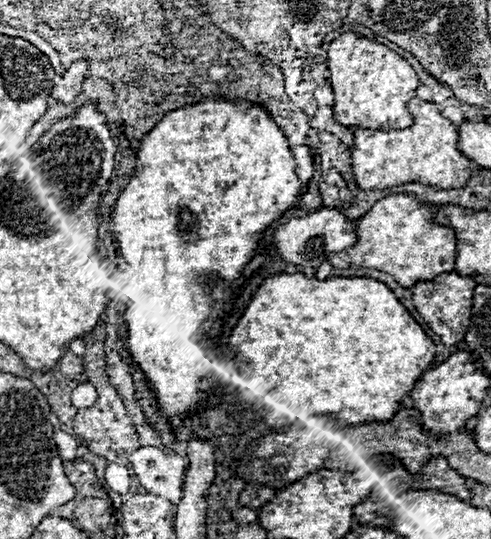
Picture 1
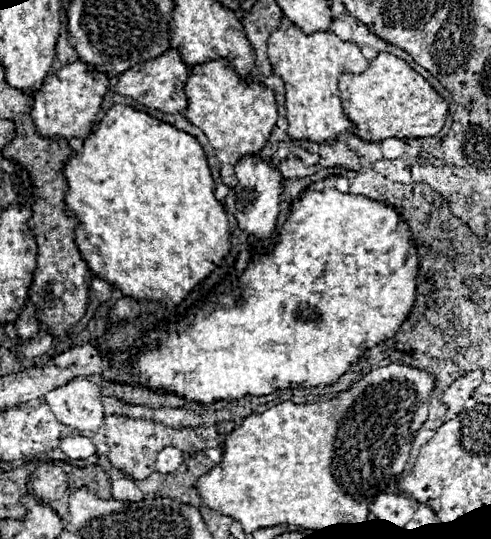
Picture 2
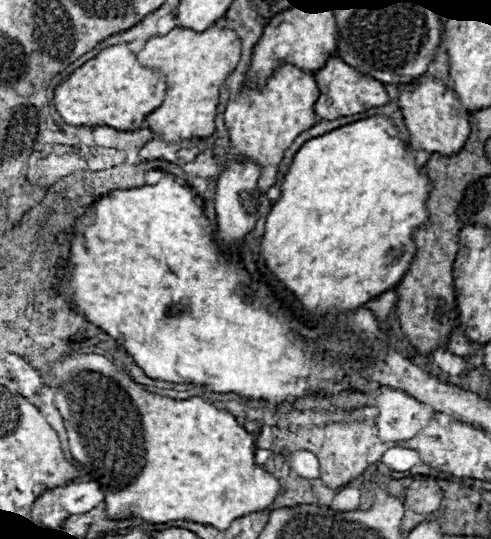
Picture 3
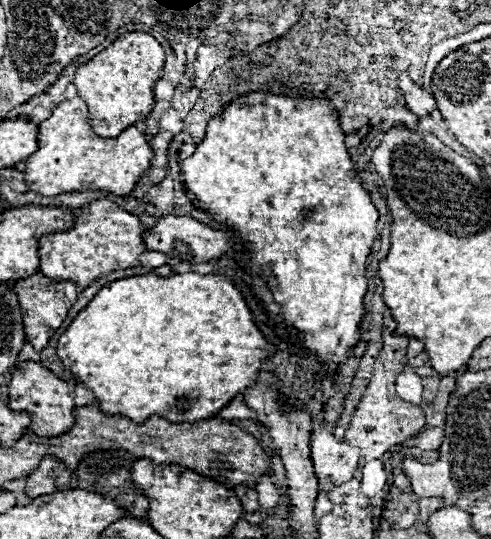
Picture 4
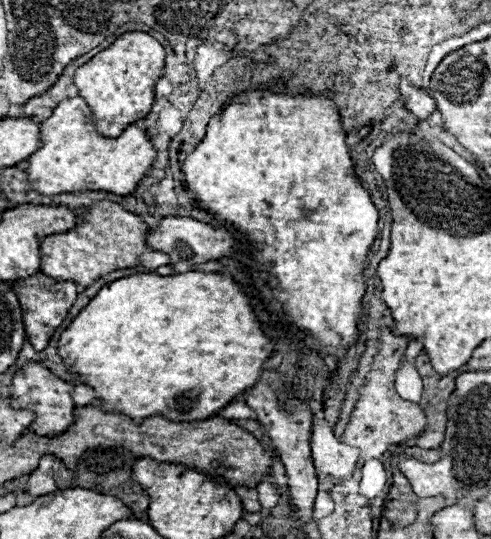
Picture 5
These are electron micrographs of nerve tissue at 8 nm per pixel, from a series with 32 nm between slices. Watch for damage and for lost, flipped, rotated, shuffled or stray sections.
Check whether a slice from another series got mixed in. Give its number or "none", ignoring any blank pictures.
none

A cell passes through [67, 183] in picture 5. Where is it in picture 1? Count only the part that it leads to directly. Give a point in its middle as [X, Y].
[426, 152]

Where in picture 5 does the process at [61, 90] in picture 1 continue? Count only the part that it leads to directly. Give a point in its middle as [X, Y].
[419, 106]

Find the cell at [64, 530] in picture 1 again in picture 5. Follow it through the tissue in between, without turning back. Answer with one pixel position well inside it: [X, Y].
[454, 527]

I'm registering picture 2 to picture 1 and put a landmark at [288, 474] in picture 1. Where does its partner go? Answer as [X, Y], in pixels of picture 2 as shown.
[41, 282]

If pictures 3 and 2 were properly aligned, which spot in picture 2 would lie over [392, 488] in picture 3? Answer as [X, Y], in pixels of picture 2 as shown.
[82, 476]

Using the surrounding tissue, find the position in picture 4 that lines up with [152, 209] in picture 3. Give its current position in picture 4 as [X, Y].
[217, 161]

